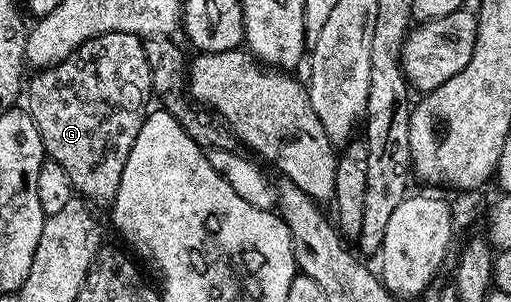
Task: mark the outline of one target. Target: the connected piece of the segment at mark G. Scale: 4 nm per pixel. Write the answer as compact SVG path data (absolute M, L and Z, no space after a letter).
M123 31L97 35L69 55L63 63L41 68L35 75L38 76L28 83L28 110L38 126L43 152L64 168L64 173L68 173L71 185L81 198L95 208L109 208L120 189L120 177L132 145L146 120L146 102L152 99L150 66L143 40Z

